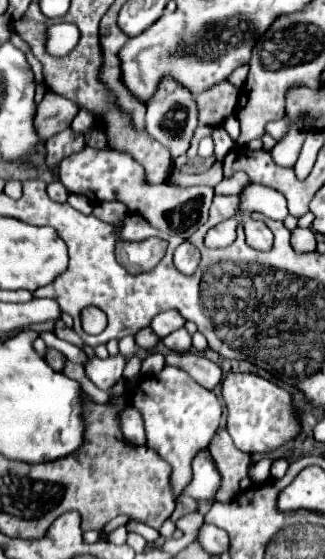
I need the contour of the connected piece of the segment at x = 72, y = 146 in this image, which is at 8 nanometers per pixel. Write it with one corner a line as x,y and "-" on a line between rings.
70,128
60,132
60,134
56,134
56,136
52,136
46,142
46,150
48,150
46,164
48,164
48,168
54,168
56,164
60,164
60,158
66,158
66,156
70,156
74,152
80,152
84,146
86,146
84,136
76,134

